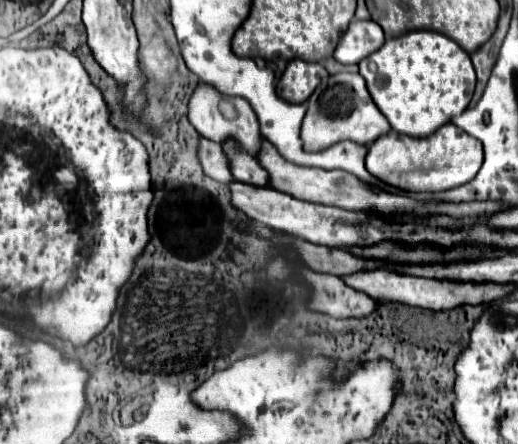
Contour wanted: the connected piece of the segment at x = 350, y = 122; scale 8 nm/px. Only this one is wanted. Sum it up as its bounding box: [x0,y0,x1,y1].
[301,73,391,151]

